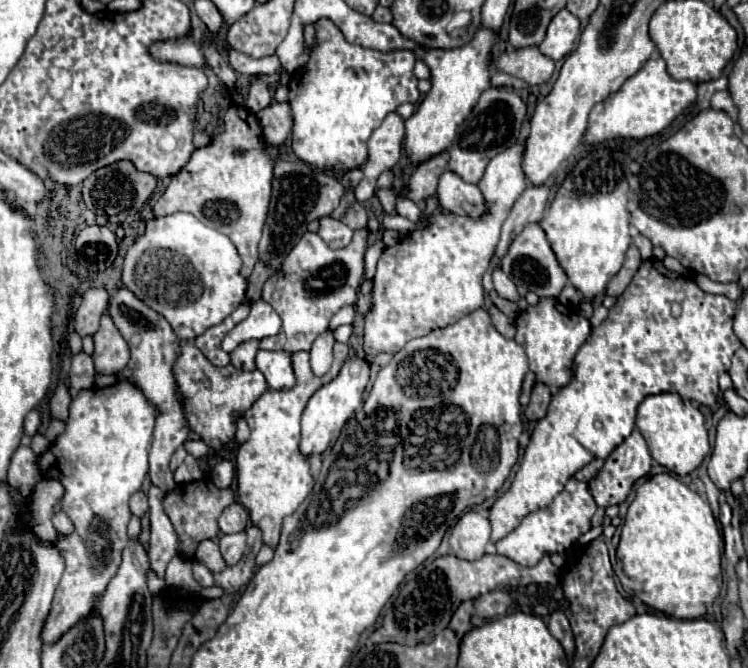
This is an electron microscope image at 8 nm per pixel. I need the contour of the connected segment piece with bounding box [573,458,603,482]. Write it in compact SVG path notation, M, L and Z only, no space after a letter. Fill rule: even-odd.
M595 458L595 460L591 460L587 466L583 466L581 470L577 470L575 474L573 474L573 478L575 480L583 480L583 482L589 482L597 472L599 472L599 468L603 466L603 460L601 458Z

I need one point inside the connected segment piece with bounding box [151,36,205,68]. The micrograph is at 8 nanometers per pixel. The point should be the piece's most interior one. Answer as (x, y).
(186, 51)

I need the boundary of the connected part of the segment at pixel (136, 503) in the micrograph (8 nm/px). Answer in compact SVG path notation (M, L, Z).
M135 492L131 496L131 502L129 502L129 508L131 508L131 514L135 514L137 518L143 518L149 510L149 504L147 504L147 496L143 492Z

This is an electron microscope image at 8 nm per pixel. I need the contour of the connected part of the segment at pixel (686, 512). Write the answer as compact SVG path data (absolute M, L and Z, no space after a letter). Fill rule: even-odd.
M657 474L637 488L637 496L629 504L621 542L617 546L615 574L619 576L623 590L639 596L647 606L673 618L701 618L707 612L707 604L713 604L721 590L721 542L709 504L671 474Z

